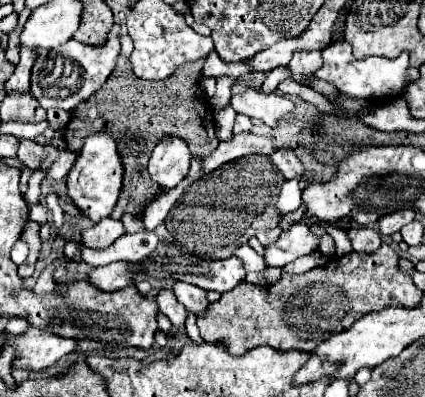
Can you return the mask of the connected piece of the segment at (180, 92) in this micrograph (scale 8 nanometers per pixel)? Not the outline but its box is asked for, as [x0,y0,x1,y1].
[65,57,219,219]

